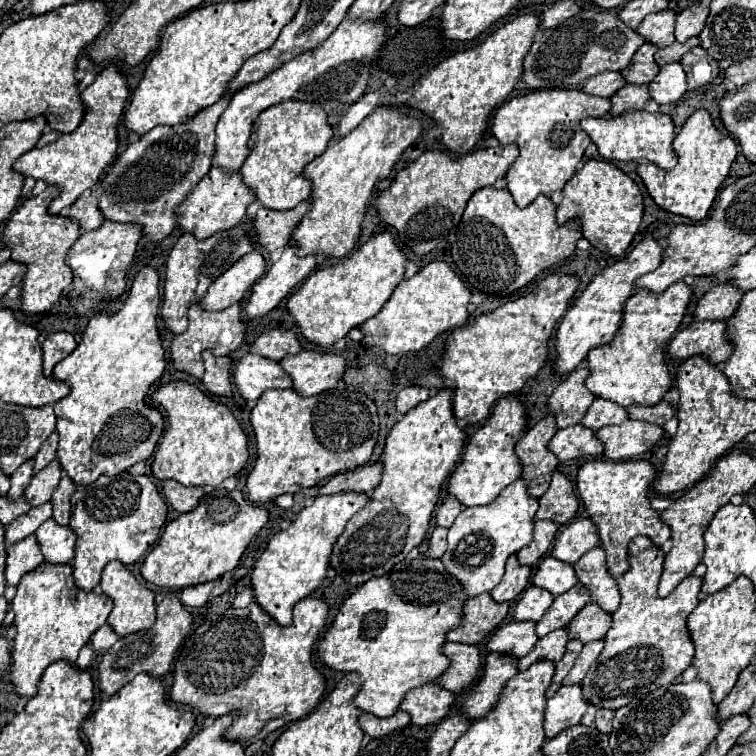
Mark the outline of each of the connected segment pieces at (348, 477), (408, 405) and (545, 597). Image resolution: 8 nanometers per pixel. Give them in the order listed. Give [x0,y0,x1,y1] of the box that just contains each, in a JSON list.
[[318,462,382,494],[396,386,430,412],[514,586,554,622]]

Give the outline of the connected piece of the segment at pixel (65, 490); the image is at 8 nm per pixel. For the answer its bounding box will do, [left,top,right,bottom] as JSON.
[50,476,76,524]

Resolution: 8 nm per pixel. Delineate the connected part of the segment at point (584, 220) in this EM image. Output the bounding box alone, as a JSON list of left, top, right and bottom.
[558,160,644,256]

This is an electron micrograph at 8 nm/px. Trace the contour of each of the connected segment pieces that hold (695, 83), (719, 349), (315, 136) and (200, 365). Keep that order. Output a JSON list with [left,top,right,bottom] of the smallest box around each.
[[680,46,720,90],[668,320,734,364],[242,100,334,210],[172,302,248,378]]

